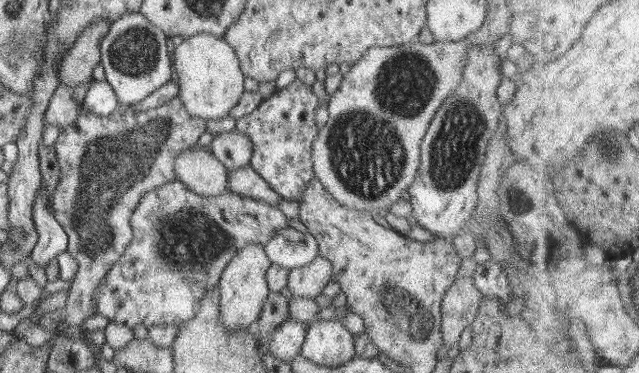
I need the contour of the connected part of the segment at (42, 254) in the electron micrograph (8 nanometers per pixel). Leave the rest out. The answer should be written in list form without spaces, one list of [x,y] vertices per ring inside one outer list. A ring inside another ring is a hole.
[[[37,191],[33,205],[32,221],[37,231],[37,242],[31,252],[31,257],[39,266],[46,269],[52,259],[57,259],[59,253],[67,251],[68,235],[54,219],[48,209],[49,198],[45,192]]]

